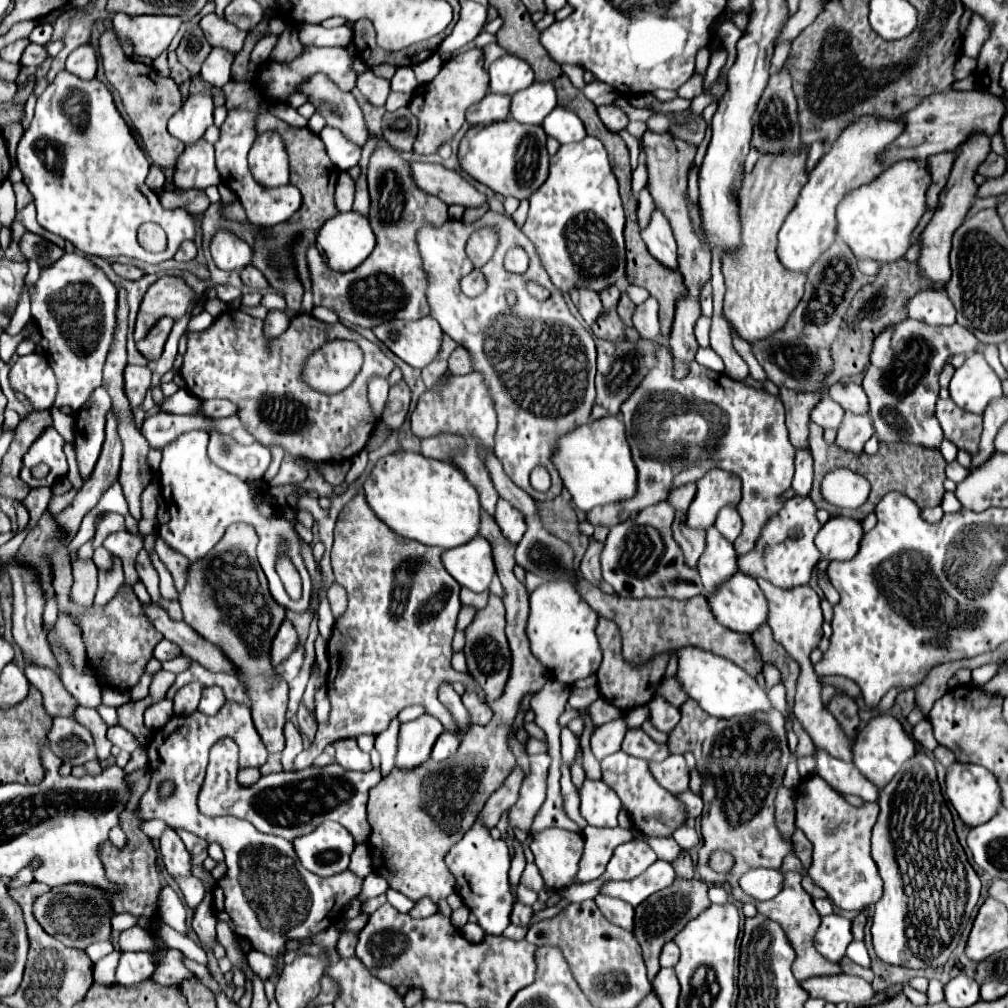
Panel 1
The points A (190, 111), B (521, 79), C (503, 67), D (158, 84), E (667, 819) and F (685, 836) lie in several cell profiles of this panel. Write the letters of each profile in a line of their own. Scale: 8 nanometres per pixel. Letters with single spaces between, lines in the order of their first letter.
A
B C
D
E
F

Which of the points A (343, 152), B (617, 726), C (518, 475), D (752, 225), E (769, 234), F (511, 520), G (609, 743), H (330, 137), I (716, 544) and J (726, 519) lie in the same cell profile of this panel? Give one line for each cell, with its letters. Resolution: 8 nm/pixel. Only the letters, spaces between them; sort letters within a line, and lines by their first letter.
A H
B G
C
D E
F
I
J

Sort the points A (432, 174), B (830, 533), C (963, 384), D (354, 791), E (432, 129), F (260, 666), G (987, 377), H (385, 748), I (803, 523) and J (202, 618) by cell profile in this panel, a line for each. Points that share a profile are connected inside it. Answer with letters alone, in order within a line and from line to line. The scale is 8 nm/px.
A
B
C G
D
E
F J
H
I

